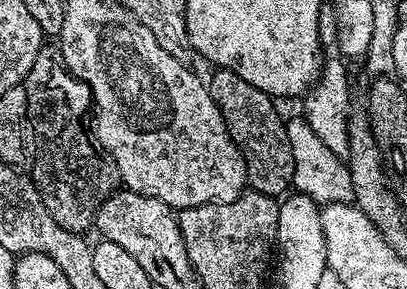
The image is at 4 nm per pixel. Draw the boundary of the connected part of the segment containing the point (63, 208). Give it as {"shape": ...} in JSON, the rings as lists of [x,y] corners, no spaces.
{"shape":[[[45,46],[37,54],[33,66],[29,66],[29,74],[24,78],[21,87],[25,90],[25,98],[27,99],[27,110],[29,113],[30,123],[33,125],[34,135],[37,137],[37,147],[33,152],[33,179],[35,181],[35,188],[41,194],[41,198],[45,202],[45,210],[49,210],[49,214],[53,214],[53,222],[57,222],[57,226],[65,226],[65,230],[70,232],[77,232],[80,234],[86,233],[86,228],[90,229],[95,223],[95,215],[97,210],[106,202],[107,199],[120,187],[121,181],[119,178],[119,171],[110,156],[99,147],[98,143],[93,139],[92,133],[83,129],[83,111],[88,111],[91,104],[91,91],[86,84],[81,80],[76,80],[70,72],[63,66],[63,56],[60,54],[58,47]]]}

